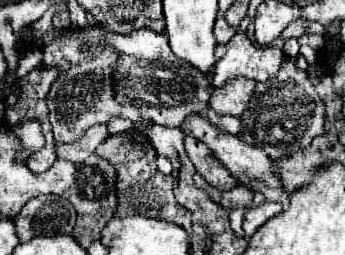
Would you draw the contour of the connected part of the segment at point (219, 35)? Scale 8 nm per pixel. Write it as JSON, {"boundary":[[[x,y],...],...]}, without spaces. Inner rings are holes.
{"boundary":[[[219,16],[217,22],[215,22],[215,40],[217,40],[219,44],[227,44],[233,36],[235,36],[235,28],[229,26],[223,16]]]}

